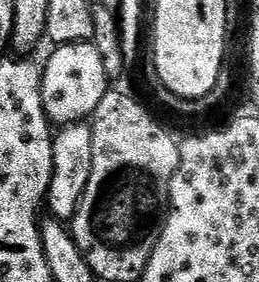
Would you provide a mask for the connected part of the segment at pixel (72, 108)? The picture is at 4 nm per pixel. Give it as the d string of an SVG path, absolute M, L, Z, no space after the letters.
M95 42L62 44L51 52L53 54L49 56L48 63L43 63L44 79L40 85L48 121L59 128L91 119L98 104L102 104L102 96L110 93L110 79Z

